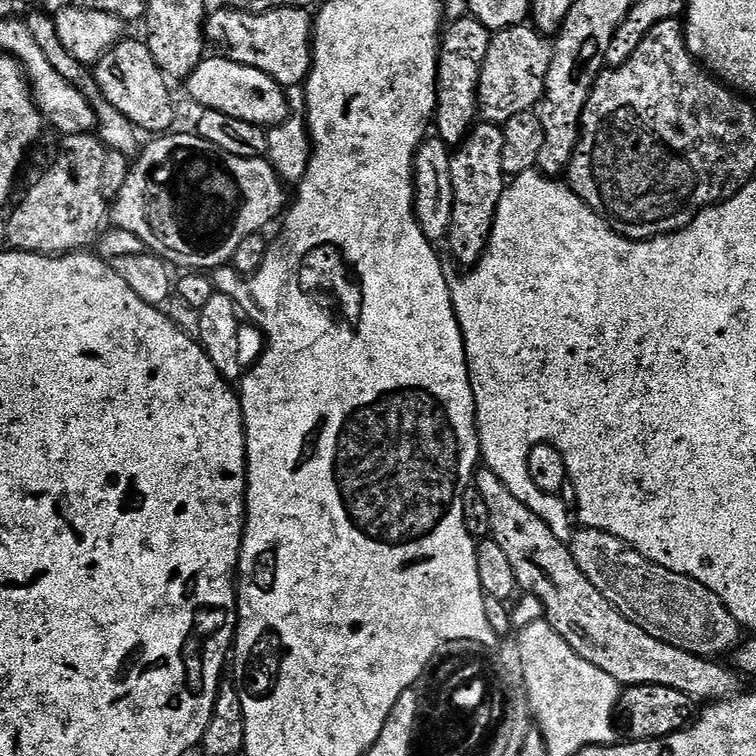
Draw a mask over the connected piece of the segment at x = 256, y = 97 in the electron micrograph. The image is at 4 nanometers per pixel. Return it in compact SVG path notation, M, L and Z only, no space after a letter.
M227 55L211 56L201 60L186 81L189 94L201 104L201 109L221 112L230 118L242 118L242 122L261 126L278 125L287 119L290 106L284 97L287 96L285 89L279 82L262 74L262 70L254 70L228 59Z

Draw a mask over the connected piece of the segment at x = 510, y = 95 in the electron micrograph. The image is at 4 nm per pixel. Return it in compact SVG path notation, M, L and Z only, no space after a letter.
M527 23L516 24L512 28L504 28L493 35L490 50L486 54L486 62L482 62L482 74L478 82L478 98L480 99L479 115L487 123L504 125L514 114L531 112L544 99L546 74L550 70L553 45L543 32L537 32L535 27Z

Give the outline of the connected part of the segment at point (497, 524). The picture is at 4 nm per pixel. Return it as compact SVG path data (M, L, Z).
M487 466L481 467L474 477L474 486L478 490L478 494L482 494L486 506L490 510L490 526L492 527L490 539L498 542L498 546L502 546L502 550L506 553L506 559L509 560L510 566L514 570L517 585L527 595L538 598L544 607L544 615L550 626L586 662L598 666L598 669L606 674L610 674L611 678L616 679L621 686L633 684L670 686L670 690L678 690L689 696L694 702L730 700L741 691L741 677L731 667L723 668L715 659L695 656L686 650L678 650L674 646L646 634L646 630L634 626L634 622L630 622L614 606L610 606L610 602L606 602L606 598L602 598L602 594L598 594L594 582L590 582L590 578L586 578L586 574L582 574L582 570L578 570L578 562L574 562L571 547L556 538L554 531L550 530L547 523L534 514L530 507L514 498L504 482L498 478L498 474L491 472Z

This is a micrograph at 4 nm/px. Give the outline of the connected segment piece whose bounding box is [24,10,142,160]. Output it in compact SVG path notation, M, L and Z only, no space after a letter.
M37 10L37 12L32 13L29 17L26 16L24 21L27 29L30 30L30 35L34 38L34 42L41 48L42 54L49 59L50 66L52 66L58 74L61 74L62 78L70 82L71 85L74 85L74 87L79 90L79 93L90 102L97 123L96 135L103 141L105 147L109 151L114 151L126 156L129 160L136 159L142 151L142 142L138 140L138 138L140 138L138 130L124 114L119 114L118 110L115 109L114 106L111 106L110 102L105 100L105 96L98 87L98 82L93 71L87 65L78 62L78 60L66 50L62 42L59 41L55 19L46 12Z

